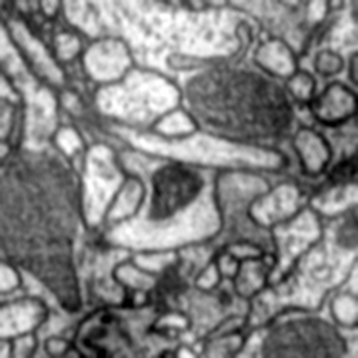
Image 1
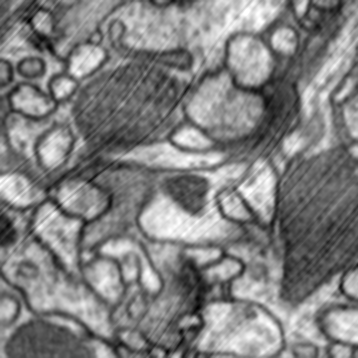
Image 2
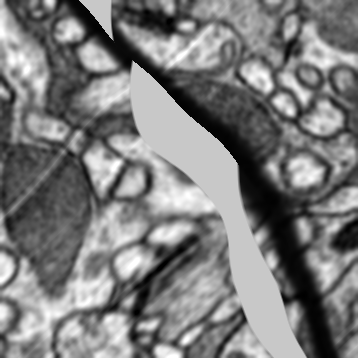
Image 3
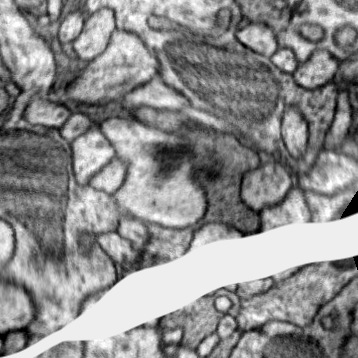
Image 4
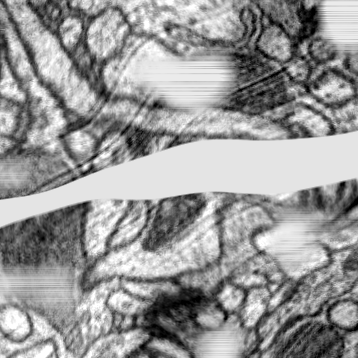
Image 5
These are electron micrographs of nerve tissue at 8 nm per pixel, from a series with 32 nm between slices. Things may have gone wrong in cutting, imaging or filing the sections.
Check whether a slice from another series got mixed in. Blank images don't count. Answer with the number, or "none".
none

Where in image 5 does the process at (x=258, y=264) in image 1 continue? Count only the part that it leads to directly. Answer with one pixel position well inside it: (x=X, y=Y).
(x=257, y=299)

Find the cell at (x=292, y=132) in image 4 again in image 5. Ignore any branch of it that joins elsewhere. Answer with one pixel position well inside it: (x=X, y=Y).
(x=315, y=125)

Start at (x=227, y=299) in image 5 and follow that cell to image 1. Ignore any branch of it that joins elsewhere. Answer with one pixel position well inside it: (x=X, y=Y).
(x=228, y=267)

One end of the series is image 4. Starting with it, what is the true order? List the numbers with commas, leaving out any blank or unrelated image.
4, 3, 2, 1, 5

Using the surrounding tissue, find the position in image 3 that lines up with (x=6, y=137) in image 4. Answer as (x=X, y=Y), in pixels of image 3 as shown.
(x=14, y=156)

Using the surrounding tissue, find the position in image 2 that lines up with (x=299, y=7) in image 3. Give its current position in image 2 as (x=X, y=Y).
(x=35, y=5)

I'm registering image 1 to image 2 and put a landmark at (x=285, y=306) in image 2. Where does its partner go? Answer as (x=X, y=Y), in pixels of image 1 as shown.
(x=73, y=305)

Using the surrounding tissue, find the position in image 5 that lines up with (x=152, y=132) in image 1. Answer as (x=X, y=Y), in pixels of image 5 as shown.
(x=158, y=108)

